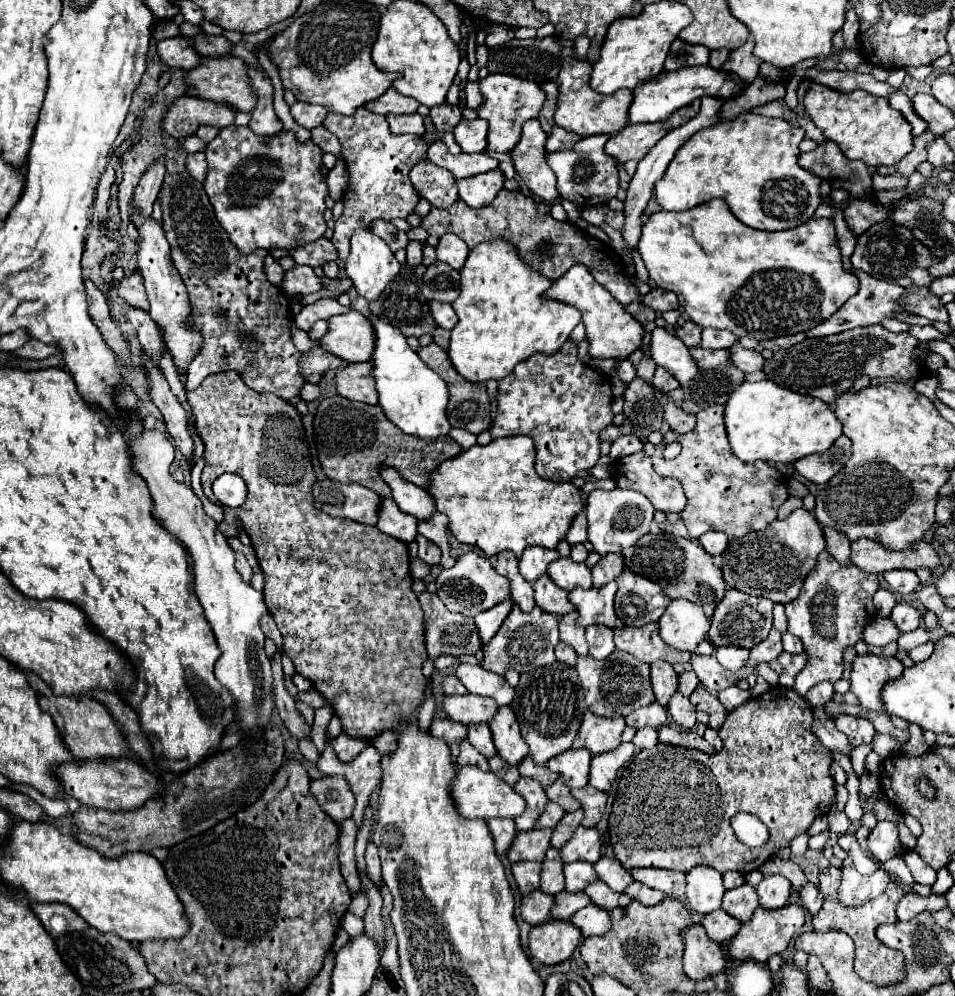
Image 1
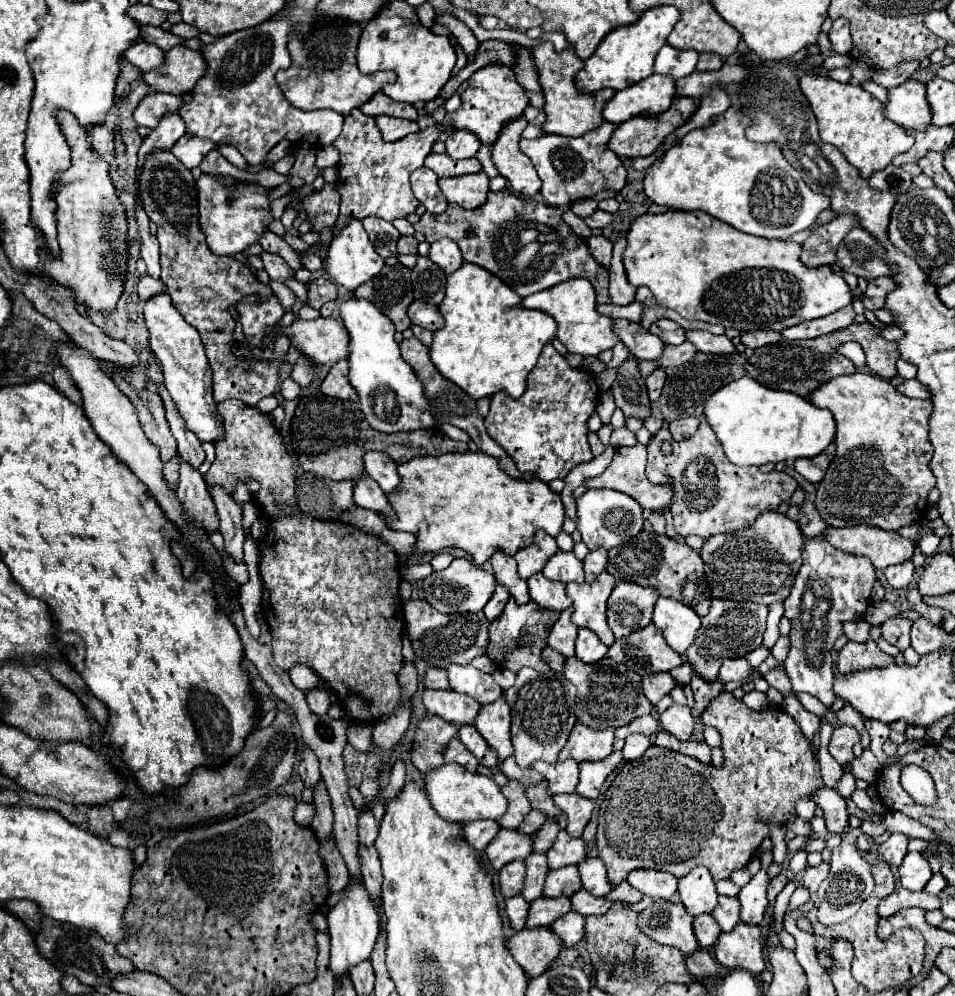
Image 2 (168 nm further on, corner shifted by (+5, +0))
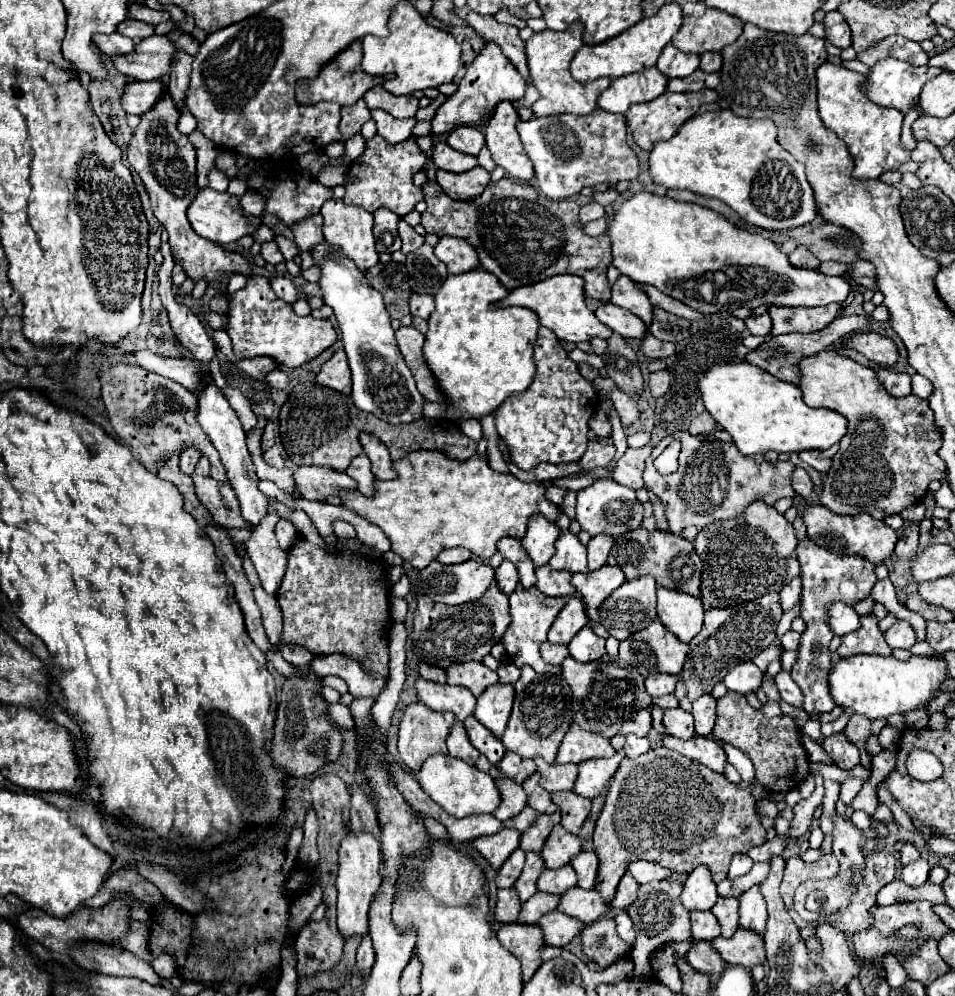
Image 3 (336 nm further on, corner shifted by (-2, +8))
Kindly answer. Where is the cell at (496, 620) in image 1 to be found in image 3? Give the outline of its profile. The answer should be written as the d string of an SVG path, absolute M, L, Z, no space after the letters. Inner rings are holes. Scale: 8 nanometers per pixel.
M502 562L500 568L496 570L496 586L500 588L502 594L510 596L514 592L518 584L518 572L516 572L516 566L512 562Z

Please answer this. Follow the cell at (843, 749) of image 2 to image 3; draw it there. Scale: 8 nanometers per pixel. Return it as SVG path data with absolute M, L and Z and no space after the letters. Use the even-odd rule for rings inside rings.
M838 732L838 734L832 734L830 738L826 738L824 750L828 756L834 758L834 762L840 768L852 768L852 766L860 764L860 750L848 740L848 736L844 732Z

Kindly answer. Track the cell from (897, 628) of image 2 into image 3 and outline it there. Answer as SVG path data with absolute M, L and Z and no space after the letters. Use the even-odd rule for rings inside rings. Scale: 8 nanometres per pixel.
M896 620L886 632L884 638L890 648L910 648L916 644L916 632L910 622Z

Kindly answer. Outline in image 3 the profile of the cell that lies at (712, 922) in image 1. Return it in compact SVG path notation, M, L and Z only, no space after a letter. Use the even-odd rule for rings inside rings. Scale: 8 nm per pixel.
M690 912L692 920L692 940L714 940L720 936L720 924L712 912Z

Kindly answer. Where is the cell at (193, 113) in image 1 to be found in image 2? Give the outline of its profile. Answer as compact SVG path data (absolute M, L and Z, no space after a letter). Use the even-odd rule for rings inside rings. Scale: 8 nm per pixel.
M151 92L151 94L145 96L145 100L141 100L141 104L135 108L133 120L135 120L137 124L155 128L165 112L177 112L181 104L183 104L183 100L181 100L179 96L163 94L163 92Z

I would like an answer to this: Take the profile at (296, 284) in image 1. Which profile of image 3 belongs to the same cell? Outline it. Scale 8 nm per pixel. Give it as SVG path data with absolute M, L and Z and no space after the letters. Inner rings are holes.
M264 242L260 254L262 254L262 258L268 264L280 264L280 262L284 262L284 256L282 256L282 252L280 252L280 248L278 248L276 242Z

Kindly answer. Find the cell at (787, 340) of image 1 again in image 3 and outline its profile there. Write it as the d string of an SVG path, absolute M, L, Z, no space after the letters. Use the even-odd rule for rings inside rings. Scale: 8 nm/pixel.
M762 314L762 316L756 316L756 318L746 318L746 328L754 336L770 336L772 318L768 314Z

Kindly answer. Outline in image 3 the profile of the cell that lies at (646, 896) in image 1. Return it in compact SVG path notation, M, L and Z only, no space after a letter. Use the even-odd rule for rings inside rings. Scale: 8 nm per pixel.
M626 872L618 884L618 890L616 890L616 896L614 900L610 902L614 908L628 908L634 900L636 900L636 894L638 894L638 888L640 884L632 878L630 872Z

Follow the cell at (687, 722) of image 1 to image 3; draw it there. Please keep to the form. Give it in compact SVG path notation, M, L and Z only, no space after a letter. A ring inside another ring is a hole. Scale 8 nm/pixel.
M680 706L664 710L664 730L672 736L688 740L696 734L694 732L694 718L692 718L690 712L682 710Z

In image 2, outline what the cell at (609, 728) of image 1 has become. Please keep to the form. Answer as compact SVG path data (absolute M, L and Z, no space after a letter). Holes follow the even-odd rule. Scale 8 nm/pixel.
M581 722L569 734L567 744L559 752L559 760L573 758L577 762L583 760L605 760L613 752L613 728L595 732Z

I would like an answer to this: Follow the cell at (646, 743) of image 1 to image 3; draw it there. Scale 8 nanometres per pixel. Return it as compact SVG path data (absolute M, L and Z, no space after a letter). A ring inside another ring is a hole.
M628 734L626 736L626 744L624 744L624 752L628 758L636 758L644 752L650 750L650 742L648 738L640 738L640 736L634 736L634 734Z

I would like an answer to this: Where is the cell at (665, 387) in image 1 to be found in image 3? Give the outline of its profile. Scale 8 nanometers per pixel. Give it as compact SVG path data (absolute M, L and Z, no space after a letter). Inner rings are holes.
M660 370L660 372L650 374L648 384L650 384L650 392L652 392L652 396L654 396L654 398L660 398L660 396L668 390L668 386L670 386L668 370Z

